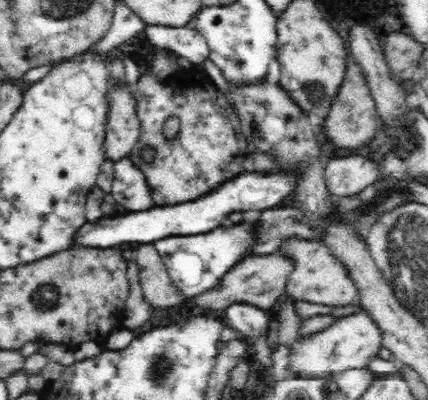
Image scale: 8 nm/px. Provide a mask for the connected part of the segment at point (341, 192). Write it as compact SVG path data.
M348 156L325 161L323 173L331 195L344 197L362 192L375 182L378 166L375 158Z

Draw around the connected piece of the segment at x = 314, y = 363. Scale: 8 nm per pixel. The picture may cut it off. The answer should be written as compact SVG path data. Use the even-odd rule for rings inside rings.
M364 309L336 319L326 330L313 334L307 339L300 339L293 344L290 355L290 370L298 378L324 378L324 374L337 374L350 368L368 368L372 358L380 355L382 330L374 323Z

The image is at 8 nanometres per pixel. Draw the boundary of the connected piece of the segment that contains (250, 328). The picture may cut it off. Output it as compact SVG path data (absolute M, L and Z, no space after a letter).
M235 303L226 308L224 321L232 328L236 328L240 335L252 340L266 332L268 317L266 310L245 303Z

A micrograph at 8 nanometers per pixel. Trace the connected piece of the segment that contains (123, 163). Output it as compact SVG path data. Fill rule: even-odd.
M129 157L113 164L114 180L111 194L114 200L128 212L140 212L154 207L153 194L140 171Z

